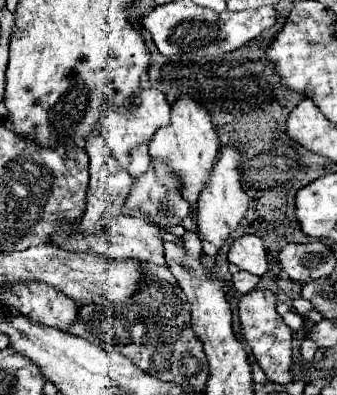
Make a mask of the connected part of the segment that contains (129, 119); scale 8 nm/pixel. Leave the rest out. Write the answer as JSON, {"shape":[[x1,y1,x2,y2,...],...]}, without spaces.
{"shape":[[152,87,152,89,140,89,136,109,132,109,126,115,120,115,120,113,116,113,116,111,112,111,108,107,106,113,104,113,104,117,102,117,100,133,108,141,110,153,118,161,118,165,122,169,128,169,128,165,130,165,130,151,134,147,138,147,138,145,142,145,142,143,148,143,160,127,166,127,166,123,170,123,170,105,166,103,164,93,160,89]]}

